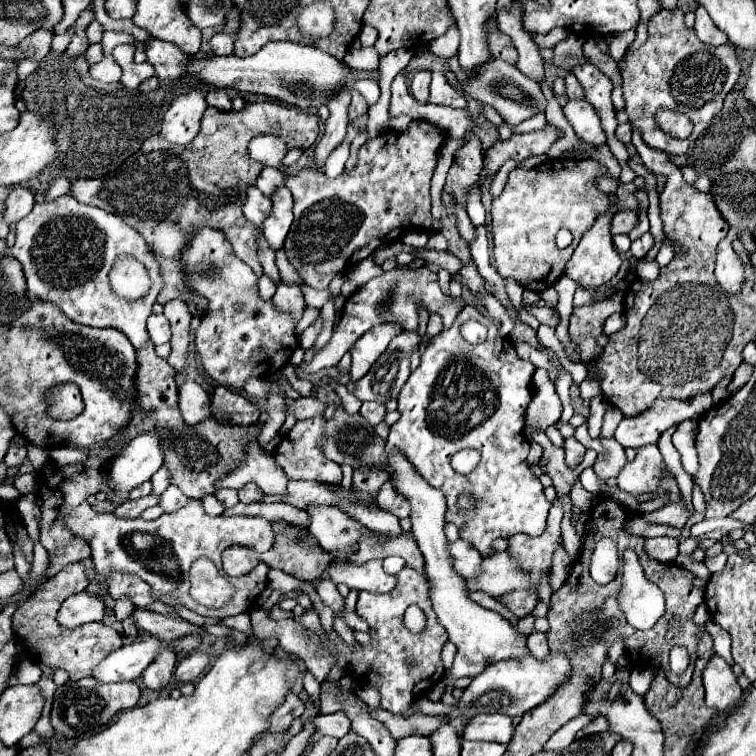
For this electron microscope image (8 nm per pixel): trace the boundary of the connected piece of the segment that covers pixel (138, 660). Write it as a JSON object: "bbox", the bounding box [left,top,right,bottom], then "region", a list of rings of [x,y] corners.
{"bbox":[93,636,163,684],"region":[[[155,636],[125,644],[123,648],[111,652],[111,656],[101,660],[101,664],[97,664],[97,668],[93,670],[93,678],[105,684],[137,680],[143,670],[155,660],[161,646],[163,642]]]}

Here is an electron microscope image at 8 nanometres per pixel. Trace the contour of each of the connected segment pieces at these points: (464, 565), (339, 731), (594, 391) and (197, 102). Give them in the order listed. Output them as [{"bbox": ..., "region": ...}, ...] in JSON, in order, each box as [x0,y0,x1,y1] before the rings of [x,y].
[{"bbox":[449,540,481,578],"region":[[[457,540],[457,542],[449,542],[449,554],[453,558],[453,566],[459,574],[463,574],[465,578],[475,578],[481,572],[481,554],[477,552],[477,548],[473,548],[473,544],[465,542],[465,540]]]},{"bbox":[313,712,351,738],"region":[[[335,712],[335,714],[317,714],[313,718],[315,724],[315,732],[327,734],[327,736],[335,736],[335,738],[343,738],[347,732],[351,732],[349,728],[349,718],[343,712]]]},{"bbox":[581,372,601,400],"region":[[[589,372],[589,376],[581,382],[581,396],[583,398],[587,398],[587,400],[591,400],[591,398],[595,398],[595,396],[601,396],[601,382]]]},{"bbox":[159,90,207,144],"region":[[[191,90],[177,96],[165,112],[159,134],[171,144],[189,144],[201,128],[201,116],[205,108],[207,102],[201,90]]]}]

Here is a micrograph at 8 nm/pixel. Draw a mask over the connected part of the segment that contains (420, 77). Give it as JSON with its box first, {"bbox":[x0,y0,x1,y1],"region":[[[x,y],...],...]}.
{"bbox":[411,70,431,104],"region":[[[429,70],[415,72],[413,78],[411,78],[411,94],[421,104],[425,104],[427,98],[429,98],[429,82],[431,82],[431,72]]]}

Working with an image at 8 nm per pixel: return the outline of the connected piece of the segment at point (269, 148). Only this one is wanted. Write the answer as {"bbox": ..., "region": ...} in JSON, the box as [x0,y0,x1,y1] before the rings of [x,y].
{"bbox":[248,135,286,169],"region":[[[273,135],[257,136],[248,143],[248,153],[252,159],[276,169],[280,169],[286,149],[283,139]]]}

